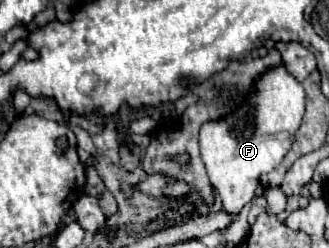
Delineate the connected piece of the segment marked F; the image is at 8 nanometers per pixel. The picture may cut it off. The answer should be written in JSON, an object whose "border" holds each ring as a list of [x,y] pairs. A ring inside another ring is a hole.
{"border":[[[284,63],[268,67],[268,71],[256,79],[248,97],[250,99],[244,101],[246,105],[240,105],[242,111],[232,111],[232,115],[224,119],[204,123],[198,135],[206,173],[228,213],[240,213],[254,197],[260,177],[280,165],[294,143],[304,115],[304,87],[288,73]]]}

